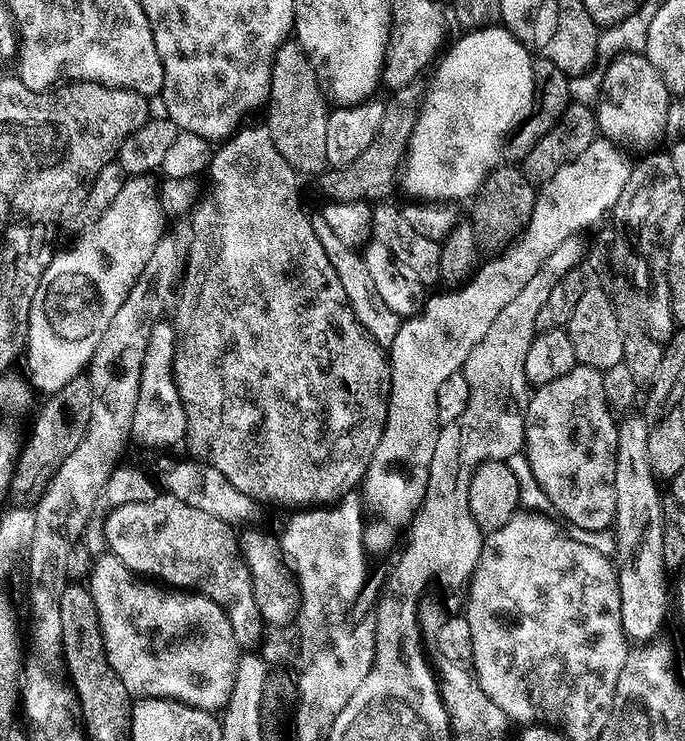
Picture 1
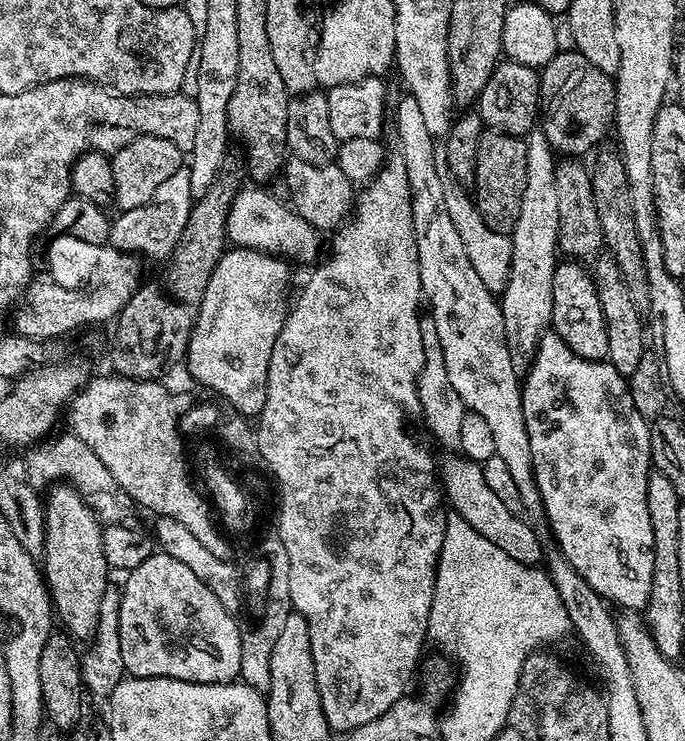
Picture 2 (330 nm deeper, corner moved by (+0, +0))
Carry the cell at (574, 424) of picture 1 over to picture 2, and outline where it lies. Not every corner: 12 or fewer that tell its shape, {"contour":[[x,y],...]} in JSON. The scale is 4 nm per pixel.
{"contour":[[549,330],[520,389],[555,547],[644,610],[650,424]]}

